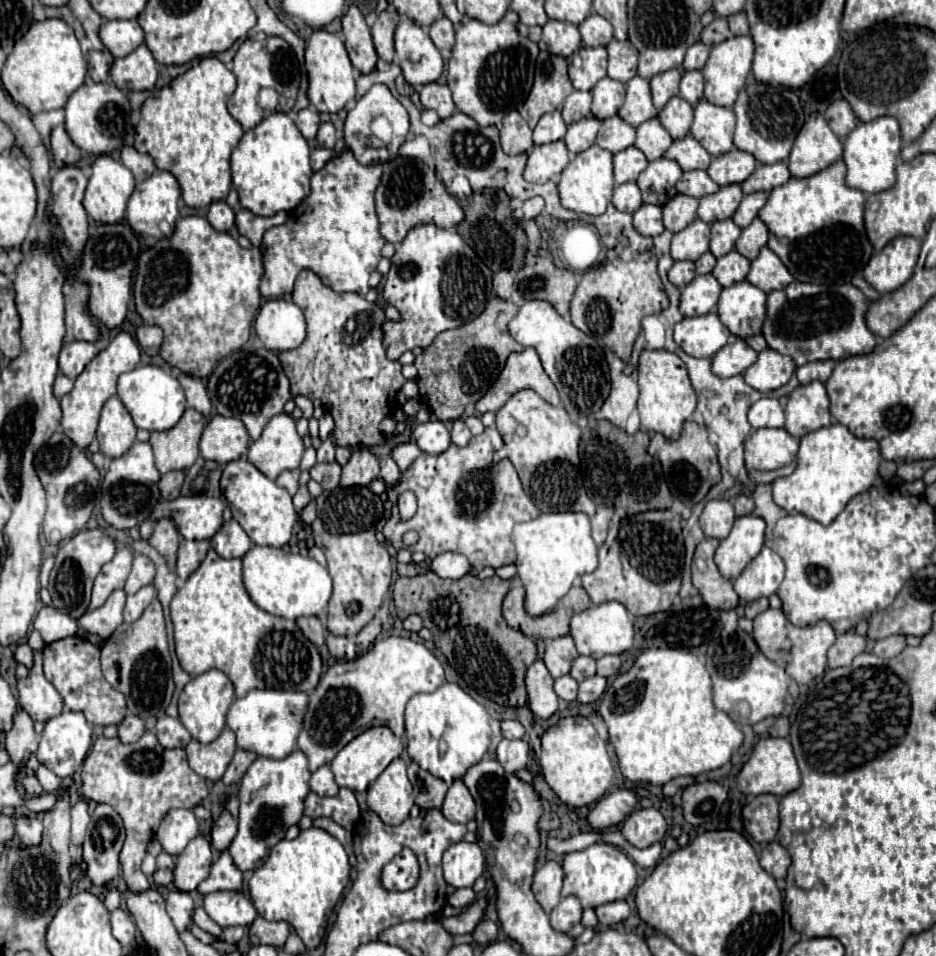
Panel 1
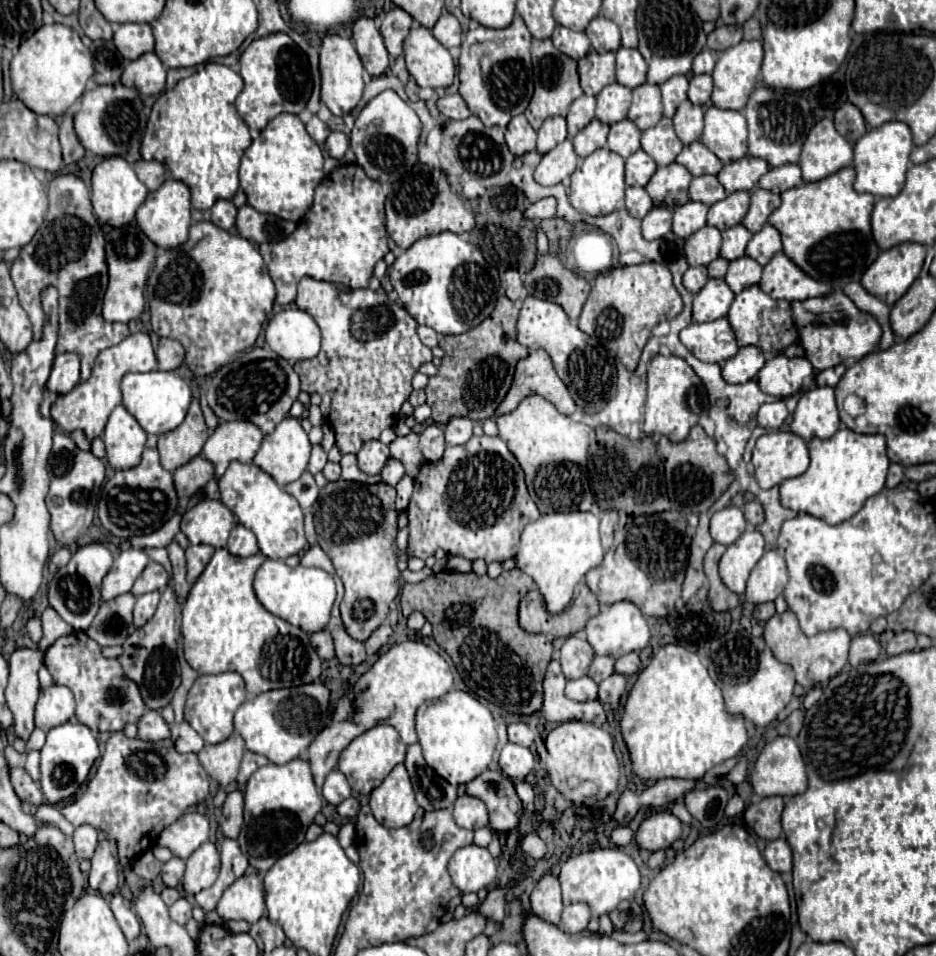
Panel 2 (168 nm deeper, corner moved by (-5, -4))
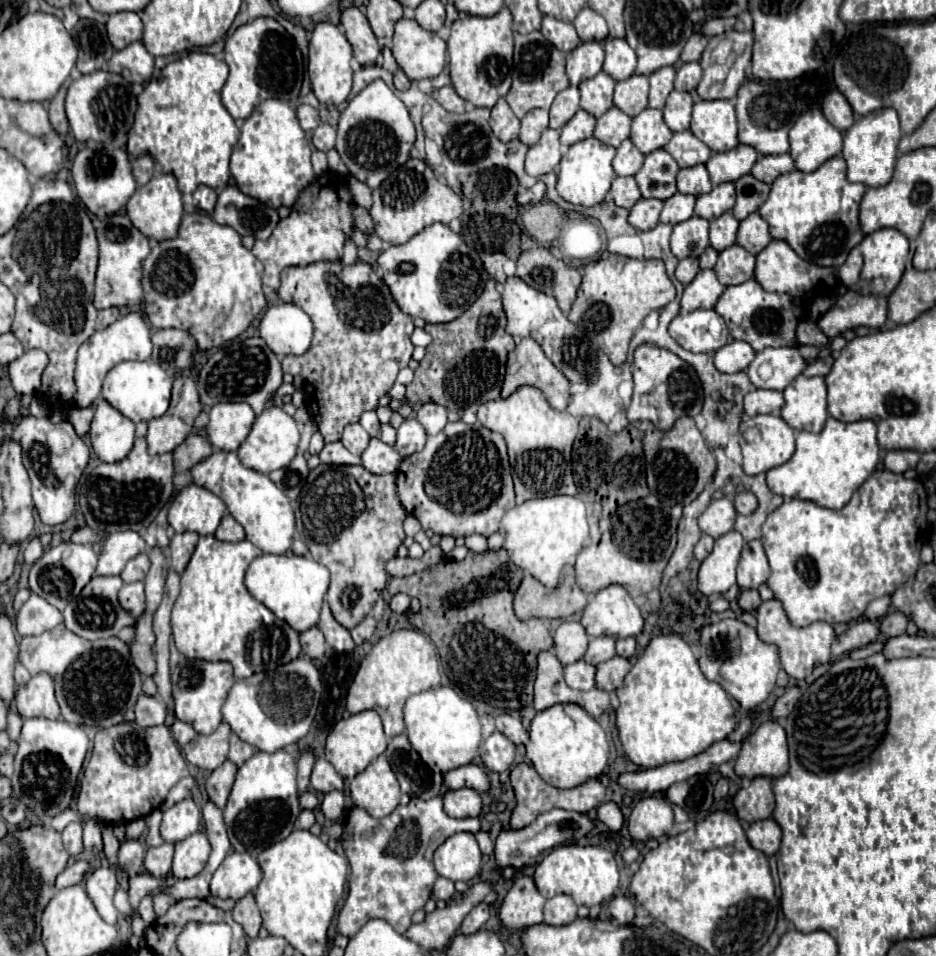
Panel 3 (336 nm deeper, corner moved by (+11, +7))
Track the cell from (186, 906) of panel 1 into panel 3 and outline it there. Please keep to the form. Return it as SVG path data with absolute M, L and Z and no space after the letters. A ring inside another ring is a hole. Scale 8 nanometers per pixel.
M164 892L154 894L154 912L156 912L158 916L162 916L172 904L176 904L176 900L172 900L172 896L168 896L168 894L164 894Z

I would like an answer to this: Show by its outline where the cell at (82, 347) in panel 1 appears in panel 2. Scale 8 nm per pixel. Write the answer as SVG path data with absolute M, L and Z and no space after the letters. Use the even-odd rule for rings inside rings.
M72 353L58 355L46 381L46 391L66 395L72 391L72 387L78 385L78 377L80 377L80 359L76 359L76 355Z

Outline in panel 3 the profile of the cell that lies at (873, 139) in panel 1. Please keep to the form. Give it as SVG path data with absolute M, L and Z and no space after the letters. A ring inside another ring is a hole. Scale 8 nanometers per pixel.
M880 108L862 116L844 132L844 160L848 164L848 180L860 182L866 186L884 186L890 182L894 172L894 162L898 156L898 140L900 140L900 124L894 108Z

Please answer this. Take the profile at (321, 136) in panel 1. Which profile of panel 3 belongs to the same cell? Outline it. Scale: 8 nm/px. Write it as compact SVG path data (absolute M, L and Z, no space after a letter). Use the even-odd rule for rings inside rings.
M320 124L320 126L314 130L312 144L314 144L318 150L322 150L322 152L332 150L334 144L336 144L336 130L334 130L330 124Z

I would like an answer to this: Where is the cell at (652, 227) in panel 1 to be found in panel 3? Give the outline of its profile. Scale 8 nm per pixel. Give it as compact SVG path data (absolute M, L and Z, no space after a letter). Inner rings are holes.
M640 198L632 206L628 222L636 230L652 230L658 224L660 210L662 210L662 200L644 200L644 198Z

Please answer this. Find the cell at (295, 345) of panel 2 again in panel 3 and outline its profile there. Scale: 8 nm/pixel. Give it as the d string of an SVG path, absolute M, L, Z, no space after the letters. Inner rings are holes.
M286 302L268 306L258 324L260 338L278 356L304 354L310 348L312 330L314 326L308 314L296 304Z

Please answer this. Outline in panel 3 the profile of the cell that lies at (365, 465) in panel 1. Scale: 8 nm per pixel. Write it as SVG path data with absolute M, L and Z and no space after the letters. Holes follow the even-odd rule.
M348 424L348 428L344 428L344 436L340 442L348 452L360 456L370 442L370 434L360 424Z

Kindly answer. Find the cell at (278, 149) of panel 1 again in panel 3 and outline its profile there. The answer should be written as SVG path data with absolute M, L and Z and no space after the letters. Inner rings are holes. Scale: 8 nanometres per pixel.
M264 100L240 128L240 138L230 156L230 172L236 180L236 186L244 194L268 204L270 208L290 208L300 190L304 190L316 178L310 164L310 154L312 150L306 134L288 102Z

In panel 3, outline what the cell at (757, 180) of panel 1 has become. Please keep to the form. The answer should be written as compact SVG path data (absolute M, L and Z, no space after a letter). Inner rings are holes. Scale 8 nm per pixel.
M772 154L772 156L760 156L756 162L756 168L752 168L752 176L756 180L762 180L766 184L772 184L780 174L792 172L794 170L794 160L790 154Z

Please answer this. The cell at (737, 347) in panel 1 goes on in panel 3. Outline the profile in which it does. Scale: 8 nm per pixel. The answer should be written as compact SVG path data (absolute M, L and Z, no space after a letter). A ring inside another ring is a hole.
M732 340L714 354L714 366L720 372L728 372L728 374L742 372L748 368L748 364L754 360L754 356L756 356L756 352L752 350L752 346L748 342Z

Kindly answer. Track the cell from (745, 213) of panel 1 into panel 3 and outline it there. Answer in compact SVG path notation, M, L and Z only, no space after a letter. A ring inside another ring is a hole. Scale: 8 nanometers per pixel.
M750 174L736 180L734 186L736 186L736 204L732 208L732 214L736 216L736 220L744 220L752 212L756 212L770 194L770 186L766 182L756 180Z

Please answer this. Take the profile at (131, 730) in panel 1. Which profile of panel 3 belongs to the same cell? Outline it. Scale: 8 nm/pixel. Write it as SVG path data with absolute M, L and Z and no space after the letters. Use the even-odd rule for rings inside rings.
M142 694L134 706L134 714L136 714L134 722L142 728L158 726L166 722L166 706L160 698L154 698L154 696Z

